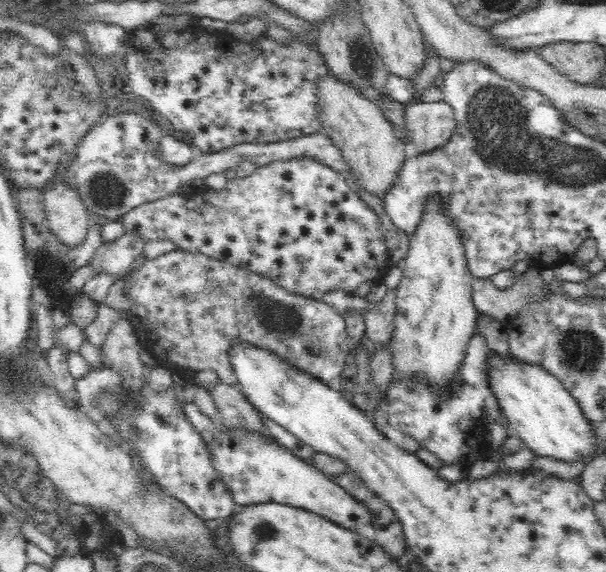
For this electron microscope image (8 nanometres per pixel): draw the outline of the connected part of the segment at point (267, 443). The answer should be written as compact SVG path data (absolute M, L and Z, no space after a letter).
M221 425L224 428L218 428L211 434L210 442L206 443L206 451L215 478L227 494L230 494L237 508L247 504L277 502L308 508L328 517L334 523L340 522L342 527L348 529L370 522L364 503L350 498L324 471L305 462L278 439L262 431Z

